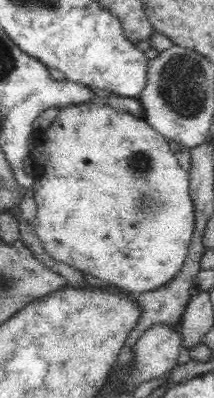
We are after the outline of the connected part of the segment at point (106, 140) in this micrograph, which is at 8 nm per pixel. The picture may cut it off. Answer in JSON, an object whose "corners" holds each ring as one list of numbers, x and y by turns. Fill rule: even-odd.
{"corners":[[88,102,60,110,56,120,47,129,35,132,32,144,34,147,30,158,36,163,36,168,42,170,38,177,34,178,36,181,31,187,34,191,33,198,37,204,37,214,33,226,44,250,54,260,74,267,84,275,92,274,100,280,106,280,109,284,117,286,122,292,132,295,155,291,160,286,168,284,182,270,195,228,195,202,191,199,189,192,189,172,178,165,178,159,168,146,165,136,138,117,113,110,108,104]]}

